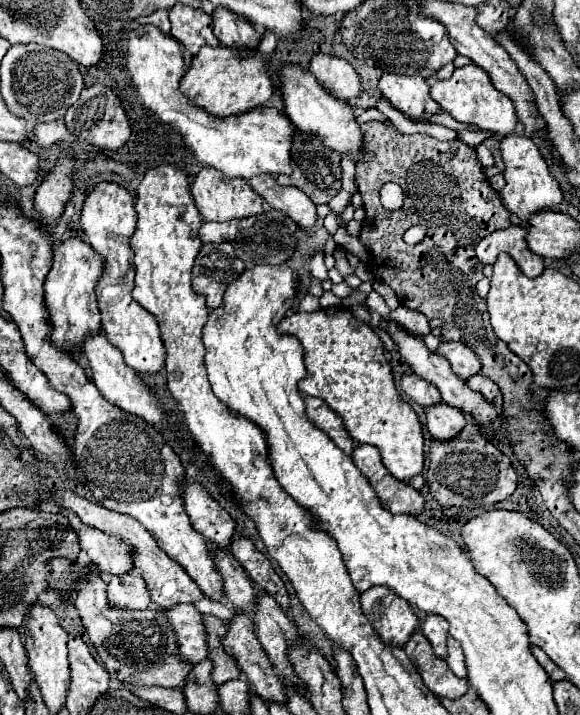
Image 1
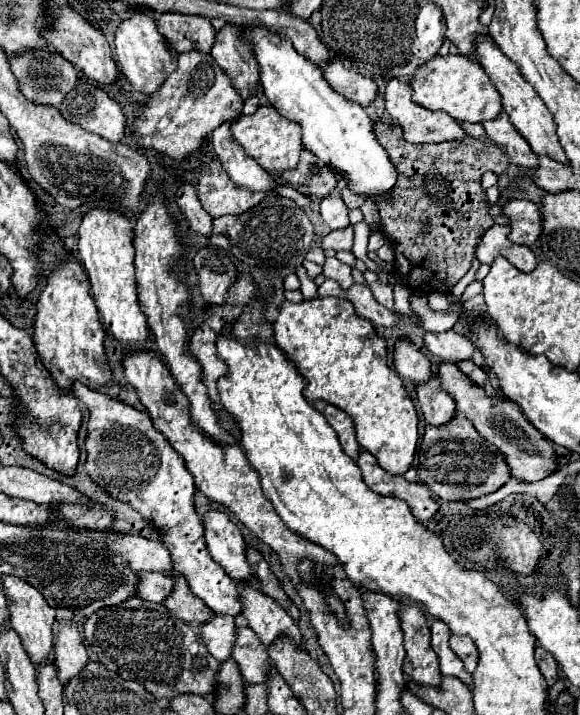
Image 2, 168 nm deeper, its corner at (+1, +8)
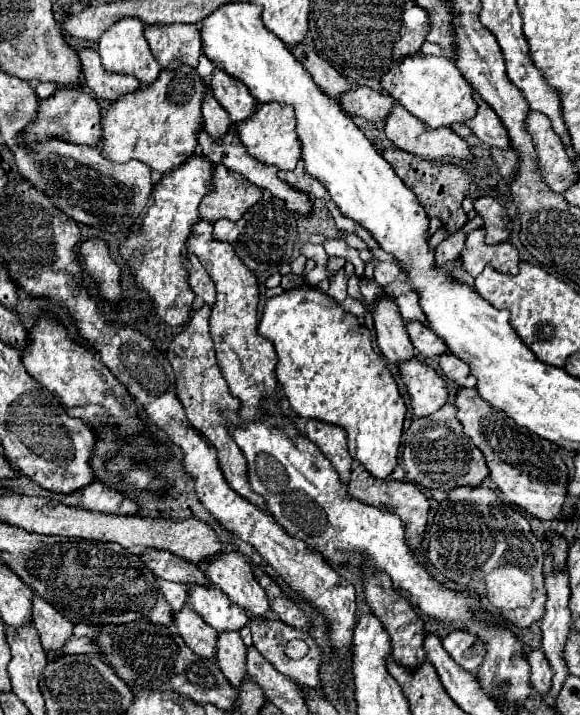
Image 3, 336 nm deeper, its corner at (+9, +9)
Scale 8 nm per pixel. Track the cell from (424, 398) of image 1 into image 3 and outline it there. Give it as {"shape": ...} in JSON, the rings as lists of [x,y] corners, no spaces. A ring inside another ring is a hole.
{"shape":[[[383,296],[381,300],[377,300],[377,304],[373,306],[373,320],[377,346],[389,362],[401,364],[415,358],[415,350],[405,330],[405,322],[391,296]]]}

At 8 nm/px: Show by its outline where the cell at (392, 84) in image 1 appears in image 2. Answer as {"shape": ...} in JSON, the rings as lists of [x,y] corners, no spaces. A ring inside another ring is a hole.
{"shape":[[[391,79],[387,83],[385,109],[389,111],[393,121],[403,129],[403,139],[409,143],[443,143],[443,141],[459,141],[465,137],[461,125],[453,117],[447,117],[447,113],[427,113],[423,107],[415,105],[411,101],[411,87],[407,83],[401,83],[399,79]]]}

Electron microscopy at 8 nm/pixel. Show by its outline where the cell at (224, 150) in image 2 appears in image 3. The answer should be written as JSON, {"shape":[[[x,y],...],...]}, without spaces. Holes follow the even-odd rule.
{"shape":[[[207,92],[207,100],[203,100],[203,118],[205,118],[205,132],[211,134],[215,142],[223,142],[223,136],[229,130],[231,118],[227,116],[225,108],[219,106],[219,102],[213,98],[211,92]]]}

